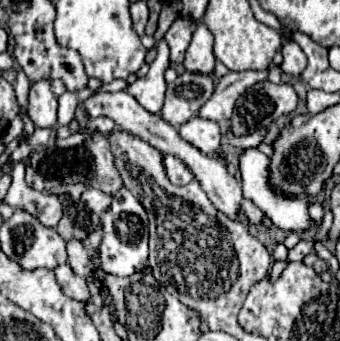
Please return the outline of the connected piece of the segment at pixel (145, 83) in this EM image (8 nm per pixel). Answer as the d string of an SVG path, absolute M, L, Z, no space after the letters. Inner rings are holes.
M162 38L158 42L158 56L150 64L148 74L128 86L128 92L152 114L158 114L162 110L162 102L164 102L164 94L166 94L164 70L168 66L170 66L170 48L168 48L166 40Z

